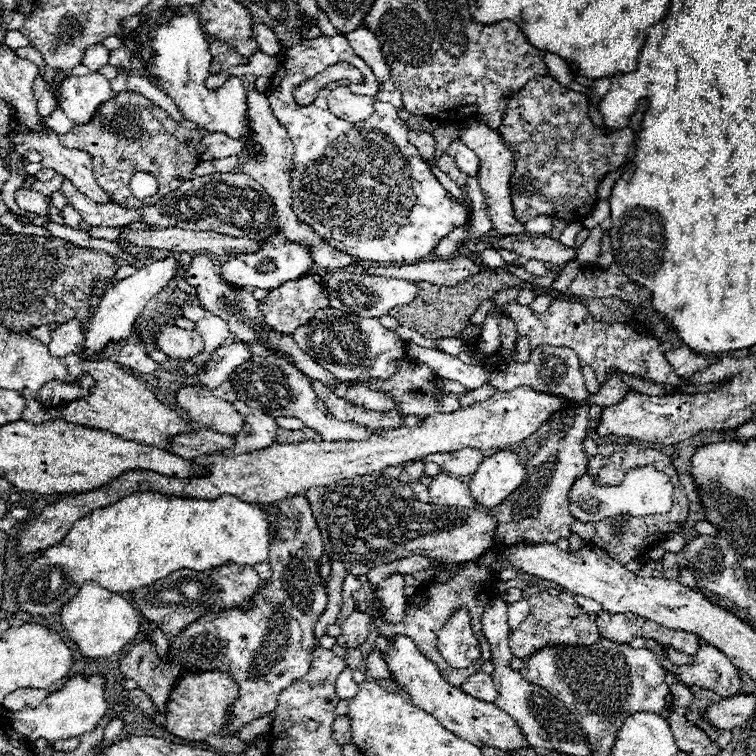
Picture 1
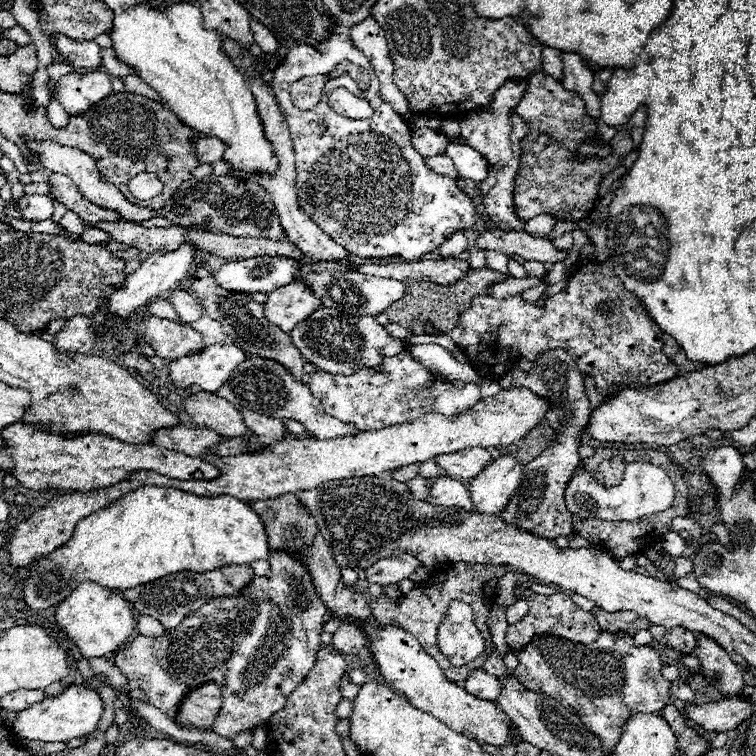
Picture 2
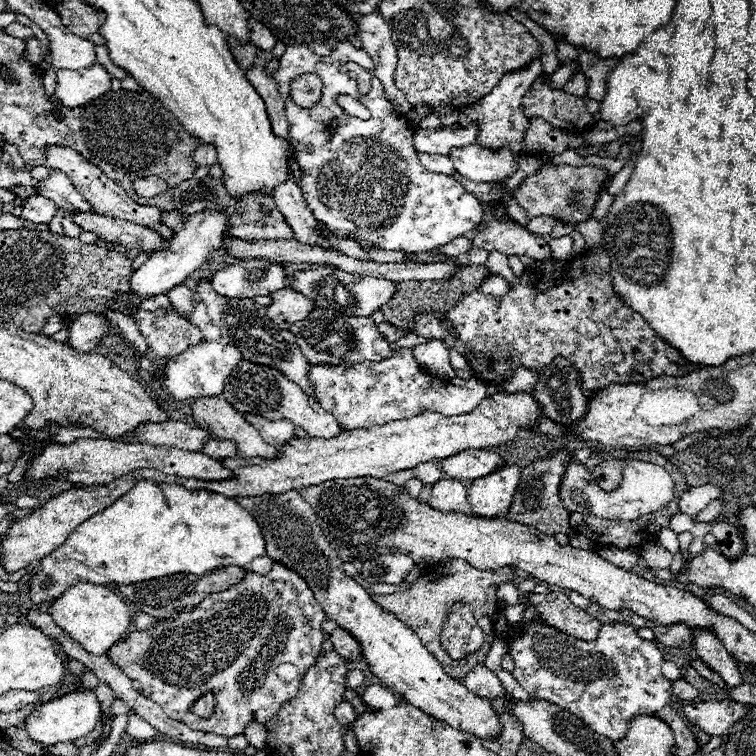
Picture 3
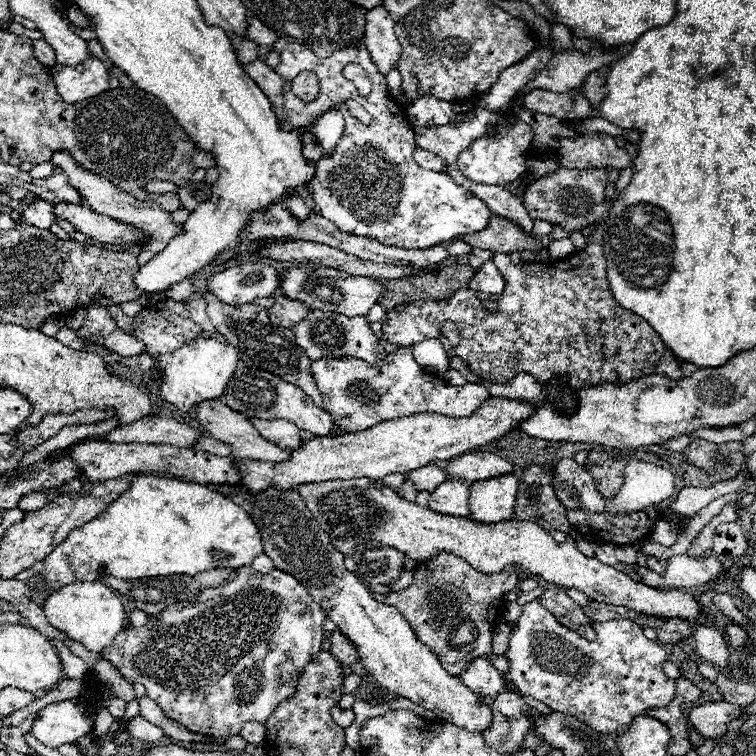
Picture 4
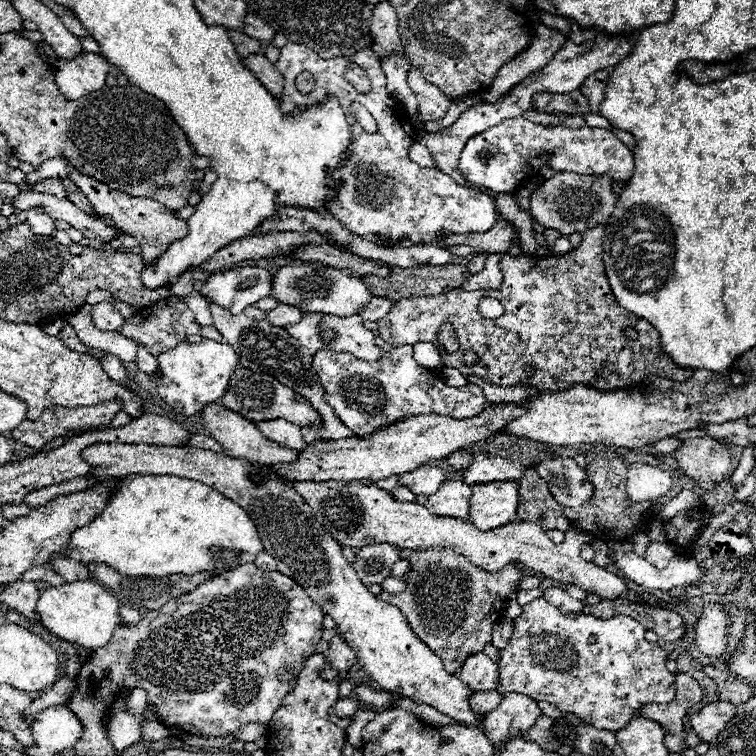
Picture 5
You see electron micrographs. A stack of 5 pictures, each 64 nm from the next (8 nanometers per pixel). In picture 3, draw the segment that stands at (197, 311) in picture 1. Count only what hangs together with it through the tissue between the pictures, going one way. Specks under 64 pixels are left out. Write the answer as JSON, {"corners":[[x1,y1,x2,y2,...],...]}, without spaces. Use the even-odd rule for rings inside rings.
{"corners":[[182,284,168,291,168,298,172,302,172,306,181,316,187,319,190,319,195,304,192,292,188,286,182,286]]}

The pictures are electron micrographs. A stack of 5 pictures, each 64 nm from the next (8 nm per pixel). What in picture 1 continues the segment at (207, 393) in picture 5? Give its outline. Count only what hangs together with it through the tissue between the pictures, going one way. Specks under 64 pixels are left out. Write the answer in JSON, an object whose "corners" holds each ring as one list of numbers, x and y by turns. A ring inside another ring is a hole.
{"corners":[[234,342,234,344,224,344,224,346,218,346,210,360,208,360,208,372,202,370,202,366,194,366,190,362,186,362,182,366,182,370,186,374,194,374,202,380,202,384,210,390,214,390,218,384,226,382,228,376,236,370,236,366,244,364,246,360,250,360,252,352,250,352,250,346,244,344,244,342]]}

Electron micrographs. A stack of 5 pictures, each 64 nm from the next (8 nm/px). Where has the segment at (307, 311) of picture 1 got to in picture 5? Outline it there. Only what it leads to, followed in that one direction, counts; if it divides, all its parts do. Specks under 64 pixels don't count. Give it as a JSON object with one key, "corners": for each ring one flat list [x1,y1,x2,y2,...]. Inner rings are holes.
{"corners":[[278,302,276,308,268,310,266,312,266,320,272,324,272,326,288,326,288,324,298,324,302,320,302,310,298,306,288,306,288,304,282,304]]}

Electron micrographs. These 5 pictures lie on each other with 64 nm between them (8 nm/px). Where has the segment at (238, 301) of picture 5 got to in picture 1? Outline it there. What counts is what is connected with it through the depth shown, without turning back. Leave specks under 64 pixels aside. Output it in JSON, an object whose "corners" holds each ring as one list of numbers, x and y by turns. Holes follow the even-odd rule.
{"corners":[[278,228,274,234,270,234,258,252,252,254,236,254,228,262,220,266,222,278,232,284,232,286,254,286,254,288,264,288,272,290,278,288,280,284,288,280,298,280,304,274,308,274,314,268,314,260,310,256,310,248,286,240,284,232]]}

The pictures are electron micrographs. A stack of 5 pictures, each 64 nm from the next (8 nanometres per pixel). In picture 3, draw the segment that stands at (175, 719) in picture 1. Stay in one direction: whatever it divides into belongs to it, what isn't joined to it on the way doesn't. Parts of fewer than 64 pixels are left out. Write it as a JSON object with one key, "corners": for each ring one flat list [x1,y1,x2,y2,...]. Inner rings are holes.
{"corners":[[212,692,204,694,202,698,198,698,194,704,192,704,192,712,198,716,198,718,210,718,214,714,214,706,216,706,216,698]]}

